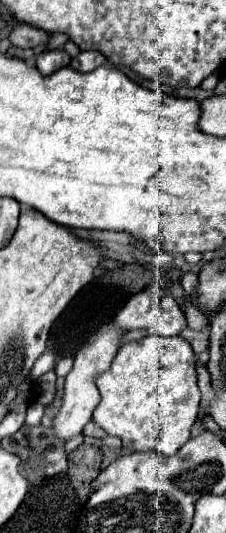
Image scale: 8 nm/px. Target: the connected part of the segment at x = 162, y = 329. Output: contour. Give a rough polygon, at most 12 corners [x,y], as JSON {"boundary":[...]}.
{"boundary":[[165,295],[159,335],[179,335],[187,327],[185,313],[173,295]]}

